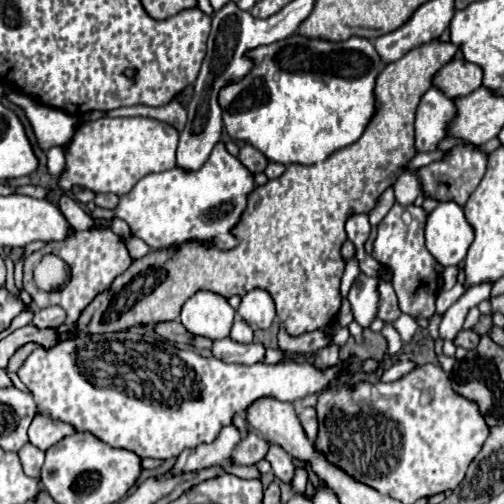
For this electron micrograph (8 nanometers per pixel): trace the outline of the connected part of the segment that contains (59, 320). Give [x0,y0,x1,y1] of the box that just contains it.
[34,307,66,329]

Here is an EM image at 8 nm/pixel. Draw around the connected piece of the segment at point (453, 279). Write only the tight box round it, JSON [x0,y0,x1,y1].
[440,266,458,290]

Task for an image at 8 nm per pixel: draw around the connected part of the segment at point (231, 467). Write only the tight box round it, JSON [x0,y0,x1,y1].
[168,427,259,479]

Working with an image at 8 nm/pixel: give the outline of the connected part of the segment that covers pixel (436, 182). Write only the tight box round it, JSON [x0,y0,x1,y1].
[418,145,486,205]

